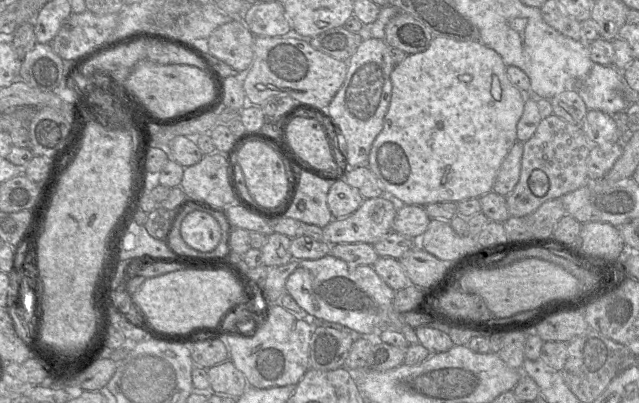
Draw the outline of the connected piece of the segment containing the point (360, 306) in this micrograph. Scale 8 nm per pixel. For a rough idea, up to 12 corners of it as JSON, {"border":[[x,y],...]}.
{"border":[[299,262],[286,292],[318,320],[367,337],[415,329],[371,265]]}

